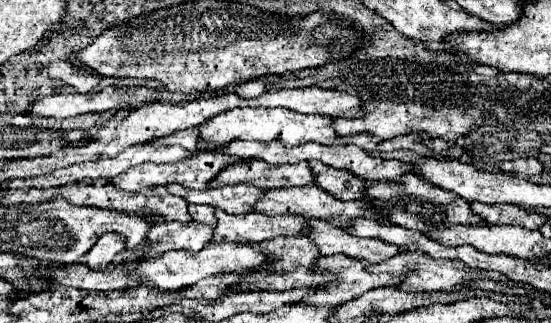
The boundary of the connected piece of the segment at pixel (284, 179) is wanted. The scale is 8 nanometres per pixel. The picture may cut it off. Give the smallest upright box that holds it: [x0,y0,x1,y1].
[211,161,313,189]

